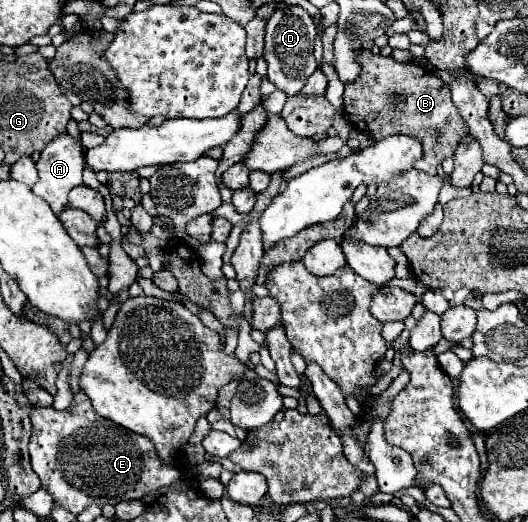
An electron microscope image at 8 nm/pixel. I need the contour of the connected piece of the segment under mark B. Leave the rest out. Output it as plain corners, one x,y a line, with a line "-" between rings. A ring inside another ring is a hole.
357,51
357,61
361,63
361,73
355,81
345,83
343,93
343,113
349,119
349,123
357,131
369,133
375,141
395,133
407,133
417,137
427,151
427,159
417,161
415,169
425,171
429,175
437,175
437,165
447,155
455,153
463,137
463,127
465,135
469,133
457,107
451,101
449,87
435,73
427,71
415,61
399,63
391,57
373,55
367,51
-
391,93
401,93
403,99
395,101
391,99

